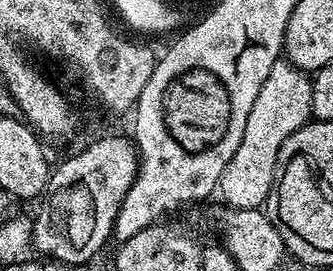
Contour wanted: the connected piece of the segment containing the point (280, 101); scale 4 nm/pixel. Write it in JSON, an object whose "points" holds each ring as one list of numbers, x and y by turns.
{"points":[[286,60,275,62,269,76,265,76,265,84,261,84,261,92,257,92,257,100,253,100,249,120,245,120,245,136,241,136,237,152,233,152,233,160,225,164,225,172,221,172,217,187,230,209,258,210,266,203,281,144,285,144,289,135,312,117,311,84,312,79,304,71]]}

